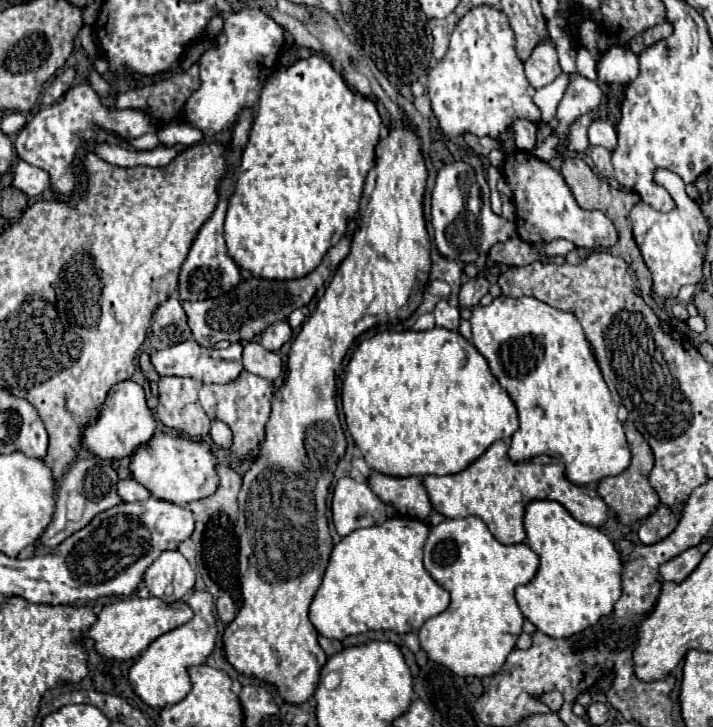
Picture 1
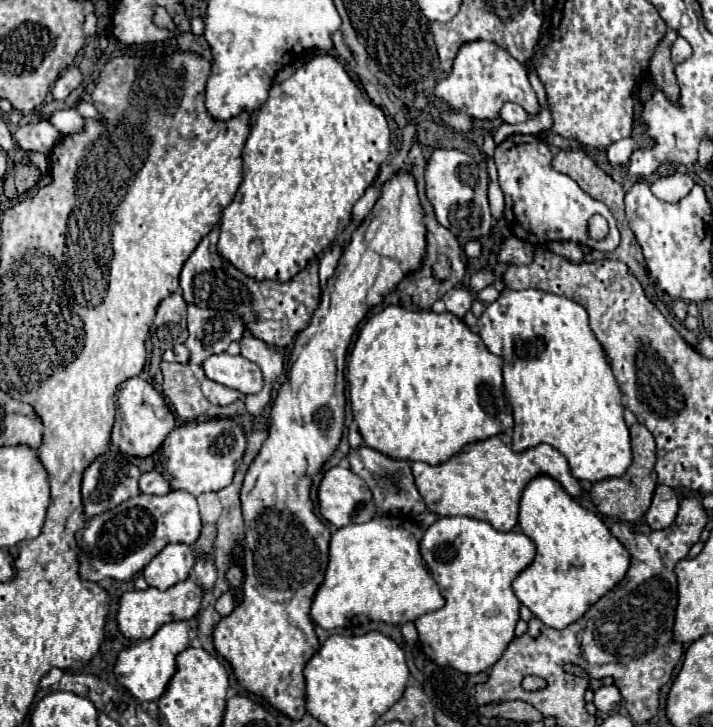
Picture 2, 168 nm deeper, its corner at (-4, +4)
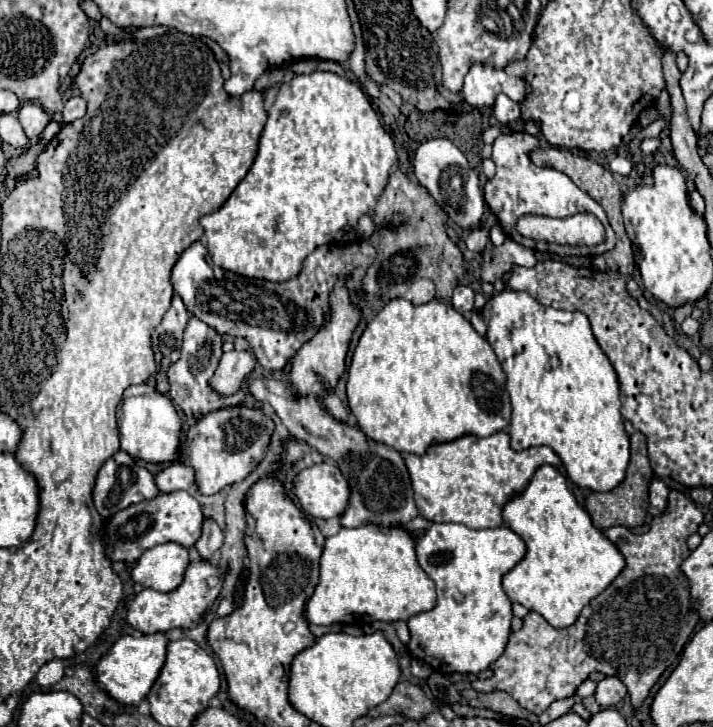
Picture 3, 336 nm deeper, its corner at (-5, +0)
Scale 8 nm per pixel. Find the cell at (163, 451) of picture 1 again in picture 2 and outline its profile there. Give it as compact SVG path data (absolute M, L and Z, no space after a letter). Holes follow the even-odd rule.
M213 418L203 422L187 422L177 426L163 442L163 446L153 454L155 464L163 466L171 488L185 490L193 496L205 492L217 492L231 484L237 470L237 462L243 458L247 446L247 436L235 418Z

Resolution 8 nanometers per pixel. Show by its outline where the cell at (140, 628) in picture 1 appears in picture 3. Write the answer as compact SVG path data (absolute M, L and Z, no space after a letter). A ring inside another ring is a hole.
M190 562L184 574L184 582L172 590L172 592L156 592L152 588L144 588L140 594L134 596L134 600L128 604L126 620L134 630L140 630L142 634L156 634L156 632L168 632L172 628L188 630L196 626L204 612L216 602L222 588L222 572L218 566L212 566L210 562Z

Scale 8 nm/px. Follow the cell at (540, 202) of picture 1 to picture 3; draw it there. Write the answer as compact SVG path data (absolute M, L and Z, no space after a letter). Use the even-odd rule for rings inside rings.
M512 132L512 134L502 134L494 140L494 150L492 150L492 160L496 164L496 176L484 184L484 198L490 210L498 216L500 226L504 232L516 240L522 246L536 248L542 252L554 252L560 256L596 256L610 252L616 244L614 230L610 228L610 222L606 218L604 208L592 200L586 192L582 192L566 174L554 170L554 168L540 168L530 160L530 152L538 148L538 138L530 136L526 132ZM580 212L590 212L594 214L604 226L606 226L606 242L600 246L558 246L558 244L548 244L548 242L534 242L532 238L524 238L516 230L516 222L524 214L540 214L540 216L550 216L550 218L568 218Z

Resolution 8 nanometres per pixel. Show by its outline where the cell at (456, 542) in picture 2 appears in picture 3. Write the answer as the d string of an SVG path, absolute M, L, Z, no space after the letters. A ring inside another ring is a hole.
M432 524L416 544L416 556L422 570L436 584L438 600L432 610L416 614L408 620L412 636L408 648L412 656L442 674L478 674L486 670L502 656L512 632L512 602L502 588L502 578L526 556L524 540L508 526L500 526L494 530L472 530L464 524Z

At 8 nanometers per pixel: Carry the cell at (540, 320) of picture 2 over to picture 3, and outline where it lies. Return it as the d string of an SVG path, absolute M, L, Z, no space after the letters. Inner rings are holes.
M504 290L500 294L494 294L486 306L482 308L482 318L488 326L486 332L486 340L490 342L490 346L494 348L504 372L506 372L506 390L510 394L510 402L512 402L512 420L508 426L508 434L512 438L512 450L520 452L532 446L550 446L562 460L566 474L570 476L570 480L574 484L578 484L580 488L588 488L594 492L608 492L614 486L618 486L618 482L622 482L624 474L626 474L626 466L630 460L630 442L626 430L624 430L624 420L620 414L620 392L618 392L618 378L614 368L610 366L610 360L606 358L606 354L602 352L602 348L598 346L590 322L582 312L568 312L568 310L556 310L550 306L542 306L540 302L536 302L528 292L514 292L514 290Z

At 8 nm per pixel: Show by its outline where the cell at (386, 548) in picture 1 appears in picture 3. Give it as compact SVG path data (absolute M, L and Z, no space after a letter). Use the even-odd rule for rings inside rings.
M358 526L342 528L324 544L320 558L320 582L306 604L312 624L370 624L375 621L408 620L436 604L434 582L420 568L414 540L402 528Z

